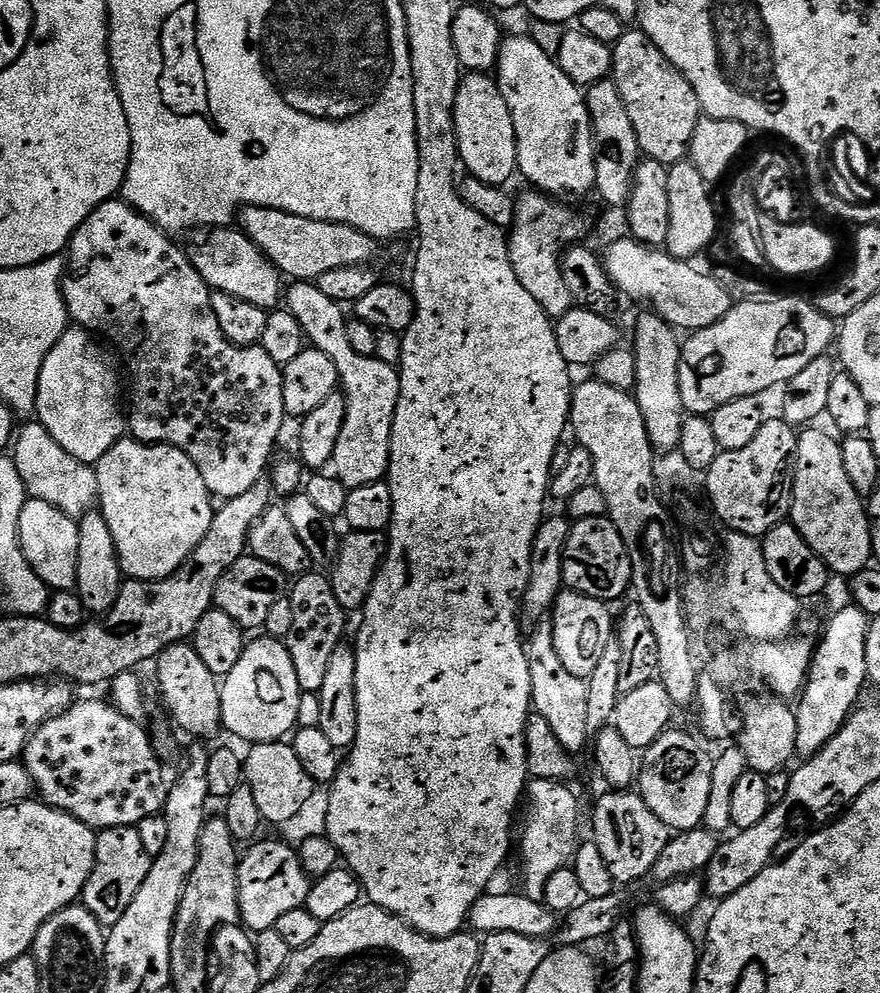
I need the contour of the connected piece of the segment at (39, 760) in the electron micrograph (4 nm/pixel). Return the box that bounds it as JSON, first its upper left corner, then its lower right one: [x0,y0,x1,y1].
[22,699,170,830]

